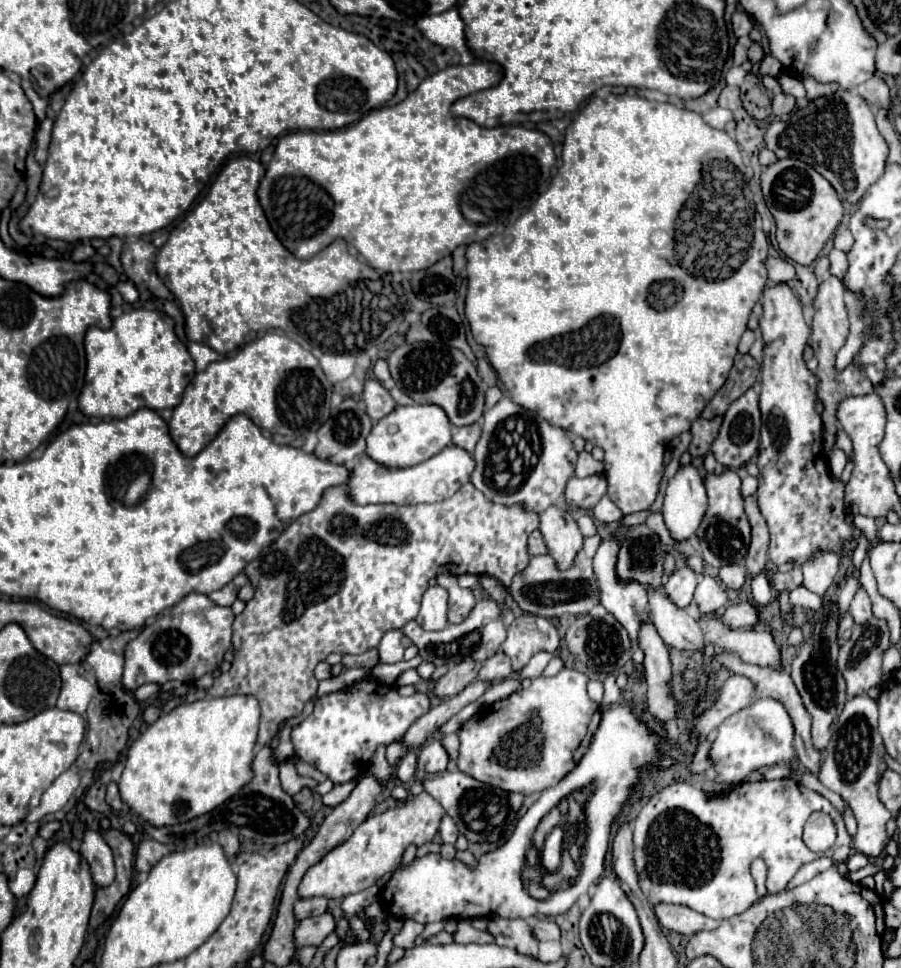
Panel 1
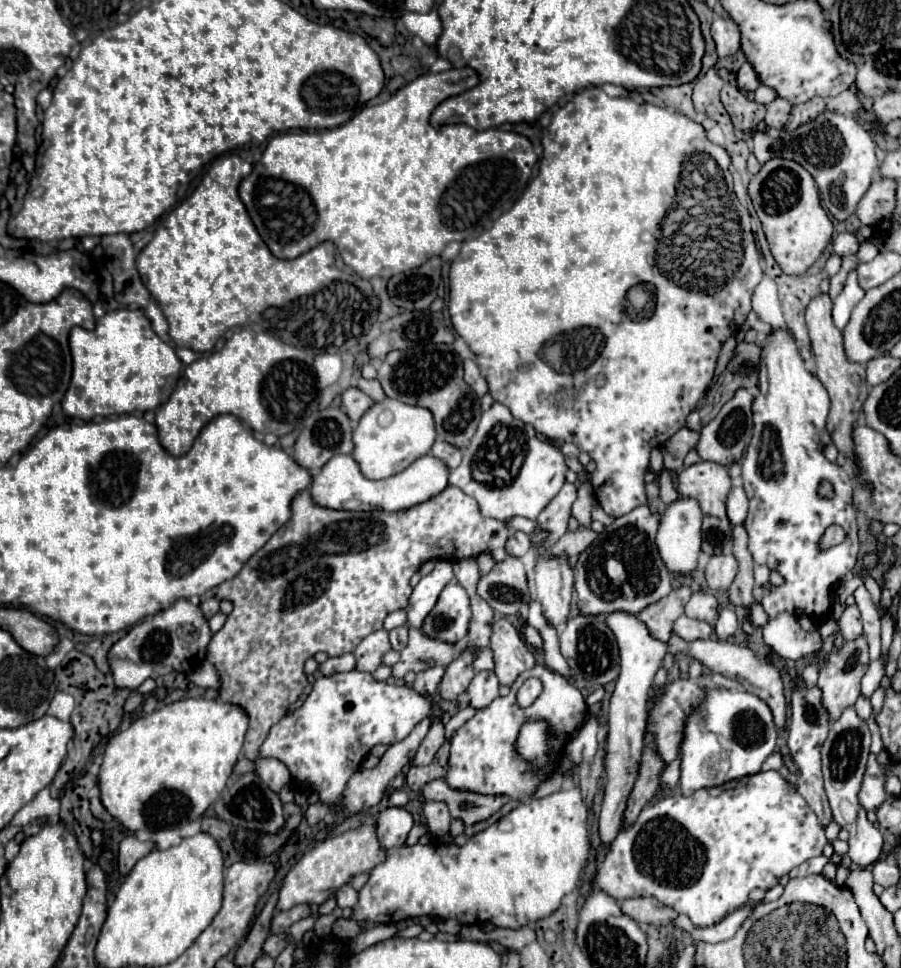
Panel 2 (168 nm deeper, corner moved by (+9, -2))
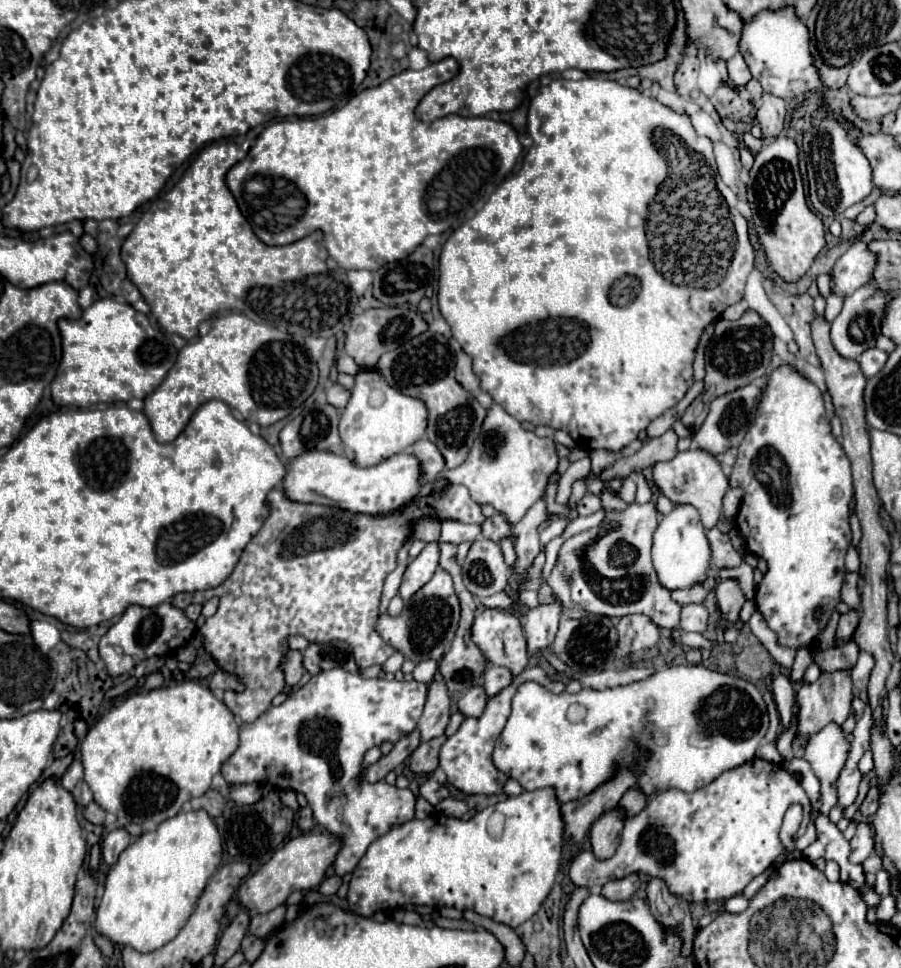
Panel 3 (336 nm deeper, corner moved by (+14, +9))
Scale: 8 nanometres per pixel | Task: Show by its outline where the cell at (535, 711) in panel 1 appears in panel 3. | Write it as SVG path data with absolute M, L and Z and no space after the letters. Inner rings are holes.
M531 667L525 669L521 675L517 675L513 679L513 687L507 687L505 691L501 691L501 695L495 695L493 699L487 701L485 713L479 719L465 719L459 727L459 731L455 735L451 735L445 745L441 747L441 763L439 767L445 771L447 775L447 785L459 789L465 795L499 795L503 793L503 785L507 781L507 777L497 771L497 767L491 761L491 753L493 753L493 743L499 737L499 733L505 727L505 721L509 717L509 709L511 709L511 699L517 693L517 687L523 685L525 681L535 681L543 687L547 687L553 693L563 693L565 685L551 681L545 671L541 667Z

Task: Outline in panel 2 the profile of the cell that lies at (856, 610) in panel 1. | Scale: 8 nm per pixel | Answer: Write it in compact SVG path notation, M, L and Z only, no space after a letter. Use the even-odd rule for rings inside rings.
M846 606L840 620L840 632L844 636L844 640L854 640L856 636L862 634L862 618L860 618L860 610L858 606Z

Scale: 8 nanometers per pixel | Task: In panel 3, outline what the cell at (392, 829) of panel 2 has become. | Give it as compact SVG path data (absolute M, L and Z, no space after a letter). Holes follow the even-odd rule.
M341 667L313 675L279 707L269 707L253 723L241 723L241 743L223 763L221 775L229 785L269 783L307 797L313 819L341 839L335 873L351 873L369 843L389 827L415 817L415 795L395 785L373 785L363 779L363 755L385 741L409 735L423 713L427 685L417 681L363 679Z

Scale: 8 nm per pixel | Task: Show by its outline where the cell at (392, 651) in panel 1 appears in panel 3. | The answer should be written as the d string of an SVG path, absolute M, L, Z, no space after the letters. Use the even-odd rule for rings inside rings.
M437 569L435 575L427 585L423 585L403 607L403 611L397 617L391 617L389 613L383 613L377 623L377 631L383 635L383 639L393 637L389 643L409 661L415 665L421 659L441 659L443 653L449 649L453 635L457 631L459 623L459 599L453 589L451 575L443 569Z

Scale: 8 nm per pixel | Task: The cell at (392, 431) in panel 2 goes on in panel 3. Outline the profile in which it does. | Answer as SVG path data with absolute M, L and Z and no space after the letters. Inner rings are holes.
M365 369L355 375L355 387L351 389L351 399L345 407L345 411L341 413L341 421L339 421L339 435L343 439L345 455L355 465L371 467L371 465L377 465L377 463L389 459L391 455L409 451L409 447L425 435L425 427L427 427L427 411L425 411L425 403L421 403L421 399L401 395L399 391L389 387L389 383L385 383L385 377L377 369L375 371Z

